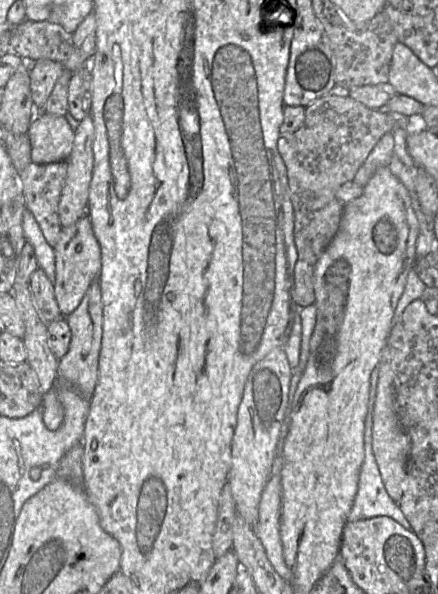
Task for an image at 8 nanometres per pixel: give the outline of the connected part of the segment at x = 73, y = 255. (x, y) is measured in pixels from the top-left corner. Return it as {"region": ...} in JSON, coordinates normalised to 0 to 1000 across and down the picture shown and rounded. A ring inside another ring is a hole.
{"region":[[[201,360],[164,379],[142,384],[123,424],[123,495],[139,529],[153,534],[180,515],[205,478],[226,471],[231,456],[231,419]]]}

